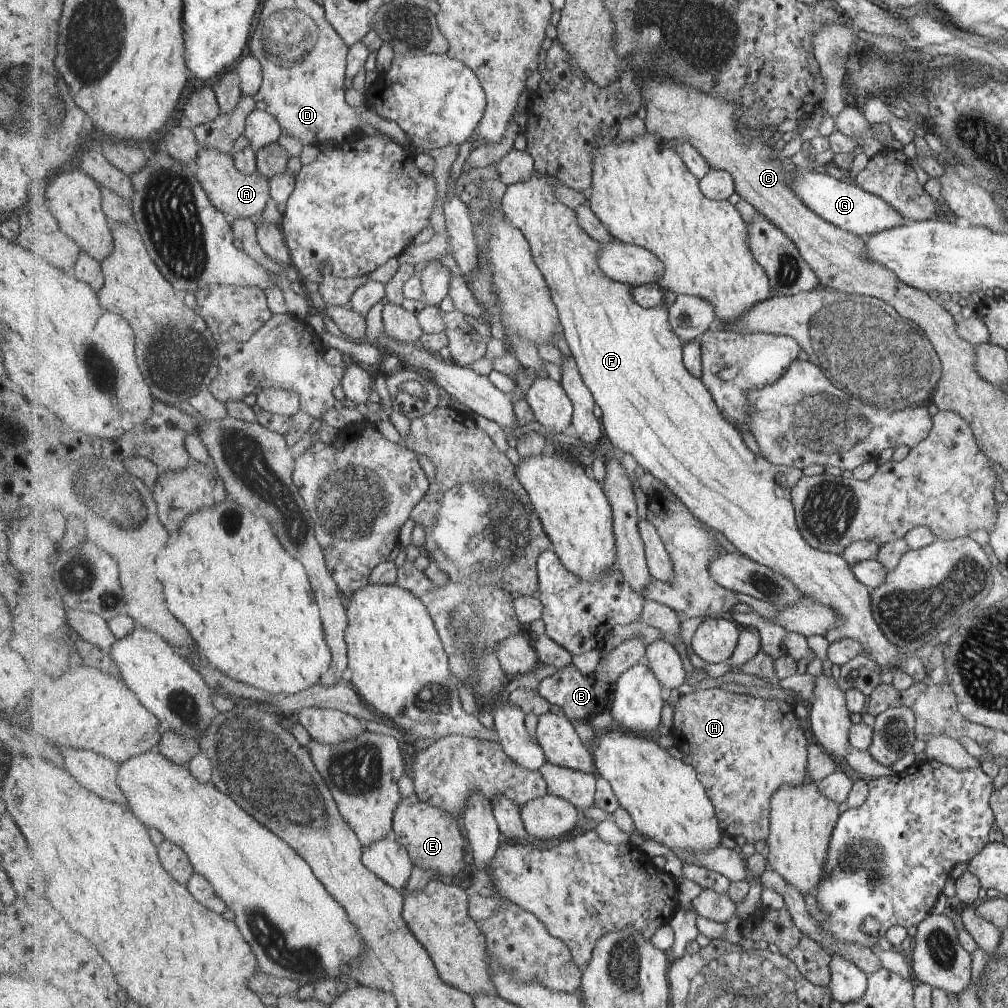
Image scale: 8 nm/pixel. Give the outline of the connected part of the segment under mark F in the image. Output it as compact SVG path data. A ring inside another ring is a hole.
M537 173L527 182L509 186L502 208L508 221L525 234L535 263L551 288L553 302L561 316L564 337L583 381L602 411L602 425L612 446L631 454L639 467L663 483L700 522L723 534L737 551L777 574L787 576L810 599L809 602L831 606L841 616L841 624L825 634L824 639L829 645L844 639L857 640L863 644L864 654L877 666L885 669L901 664L901 670L907 672L913 683L923 682L928 676L923 664L917 658L905 658L906 652L891 644L882 634L875 622L872 594L857 579L849 562L843 555L815 549L803 536L792 502L792 489L804 478L801 469L775 466L747 448L737 428L733 428L723 416L706 384L687 370L684 343L671 328L669 308L665 304L655 309L640 306L631 294L630 285L603 274L597 264L601 243L579 226L577 214L557 198L555 182L547 177Z

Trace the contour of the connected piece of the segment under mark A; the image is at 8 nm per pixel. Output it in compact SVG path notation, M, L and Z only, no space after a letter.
M213 148L200 150L196 169L199 183L209 194L211 204L217 210L221 210L231 221L239 218L254 219L265 210L267 201L270 199L270 180L258 171L245 174L239 170L231 153L225 154Z

